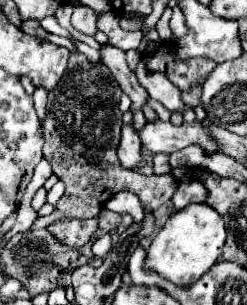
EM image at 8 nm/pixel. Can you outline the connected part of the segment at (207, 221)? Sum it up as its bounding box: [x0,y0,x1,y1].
[145,204,227,286]

